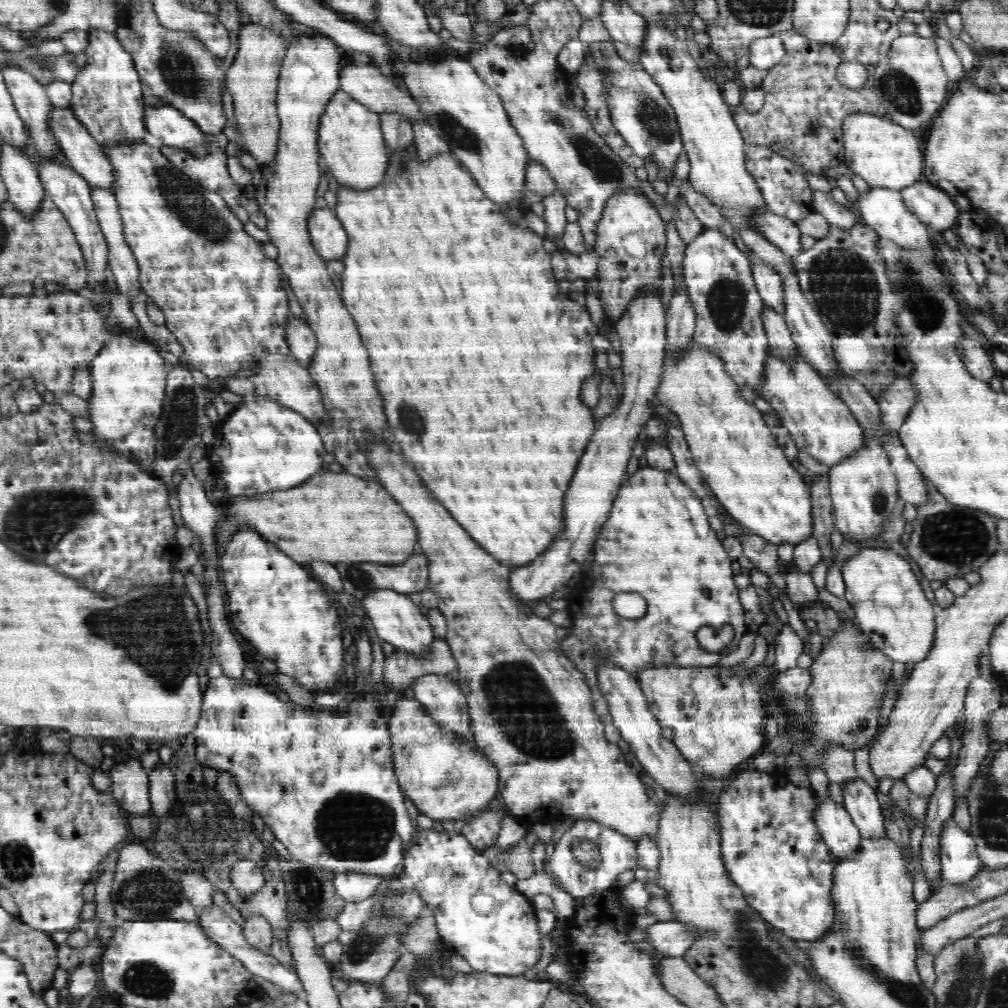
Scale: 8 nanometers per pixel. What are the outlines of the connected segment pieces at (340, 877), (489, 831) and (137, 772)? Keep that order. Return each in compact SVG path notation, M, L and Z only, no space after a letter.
M356 872L336 874L336 878L334 878L336 892L345 903L355 903L370 898L380 886L380 882L382 882L382 878L378 878L378 876L356 874Z
M485 810L478 817L470 818L470 822L462 822L461 832L470 844L479 851L490 850L491 846L498 846L498 834L502 834L502 822L510 816L507 810Z
M132 759L125 763L108 763L112 796L126 814L148 814L151 810L149 774L141 761Z

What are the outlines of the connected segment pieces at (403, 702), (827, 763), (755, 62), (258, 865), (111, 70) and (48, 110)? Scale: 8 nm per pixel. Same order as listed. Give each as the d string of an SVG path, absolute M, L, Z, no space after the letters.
M400 696L393 707L388 720L392 764L402 792L421 814L438 824L443 820L468 818L495 800L499 791L498 769L478 748L474 738L442 728L416 699Z
M832 745L824 751L825 754L821 756L821 767L829 778L829 782L837 782L843 786L845 782L858 778L854 768L853 750Z
M774 34L752 42L749 48L749 64L765 74L780 63L785 54L786 49L782 39Z
M255 856L243 857L229 874L232 885L242 895L249 897L264 886L263 864Z
M89 31L86 66L71 82L73 97L68 108L102 146L133 145L148 138L142 81L132 55L124 49L115 33Z
M4 65L1 68L1 73L20 119L28 124L33 141L30 148L36 146L36 153L34 154L40 154L44 158L58 158L62 146L58 144L58 138L53 132L53 113L56 112L56 108L50 102L42 84L38 82L36 77L30 76L30 73L22 72L22 69L18 69L16 65Z

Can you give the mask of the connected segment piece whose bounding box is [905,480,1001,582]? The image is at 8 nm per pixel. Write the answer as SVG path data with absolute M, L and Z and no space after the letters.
M928 480L925 483L928 500L915 506L917 514L910 521L912 533L905 544L906 552L928 581L944 582L948 577L964 578L968 572L980 569L1001 548L997 537L997 519L990 513L955 505L947 500L942 500L942 508L936 508L938 489L934 490Z

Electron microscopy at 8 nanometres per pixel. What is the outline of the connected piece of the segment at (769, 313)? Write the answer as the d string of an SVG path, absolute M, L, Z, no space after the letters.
M765 305L761 319L765 326L770 352L778 359L793 361L793 358L798 356L798 350L784 315Z

